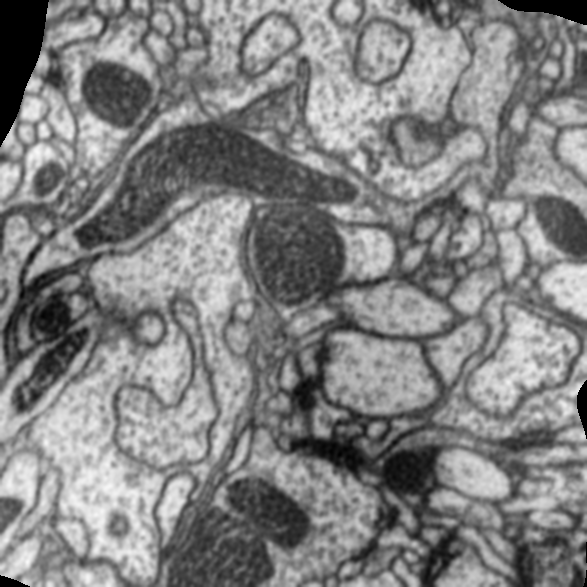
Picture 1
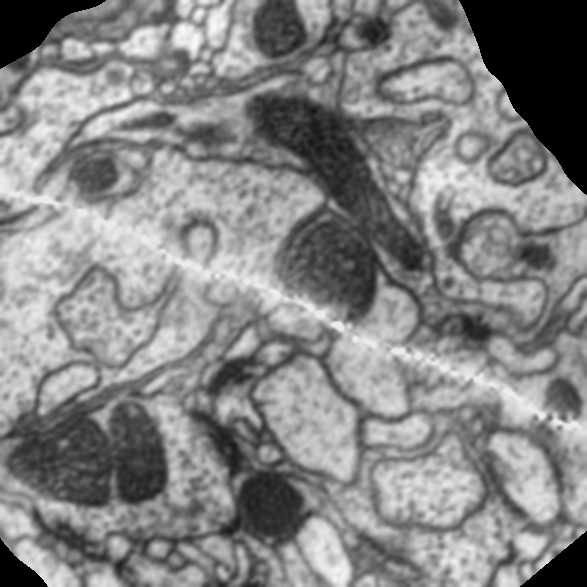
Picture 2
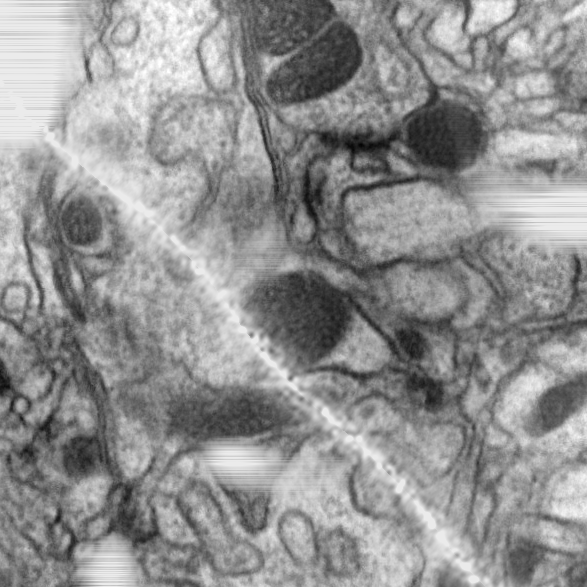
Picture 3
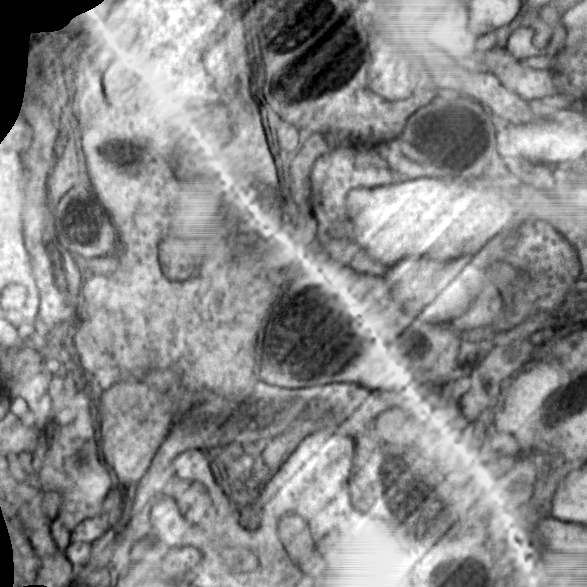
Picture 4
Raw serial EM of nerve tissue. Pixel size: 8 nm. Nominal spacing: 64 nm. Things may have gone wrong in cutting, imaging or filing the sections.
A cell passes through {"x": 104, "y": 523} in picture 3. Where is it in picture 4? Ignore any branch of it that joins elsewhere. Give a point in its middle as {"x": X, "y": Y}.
{"x": 88, "y": 531}

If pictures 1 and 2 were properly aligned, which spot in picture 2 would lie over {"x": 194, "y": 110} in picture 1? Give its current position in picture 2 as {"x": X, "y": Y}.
{"x": 332, "y": 91}

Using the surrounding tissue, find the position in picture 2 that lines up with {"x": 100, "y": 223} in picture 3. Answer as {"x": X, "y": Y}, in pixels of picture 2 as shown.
{"x": 111, "y": 192}

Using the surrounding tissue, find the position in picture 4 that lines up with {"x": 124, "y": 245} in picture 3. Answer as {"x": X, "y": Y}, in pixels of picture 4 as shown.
{"x": 121, "y": 246}

